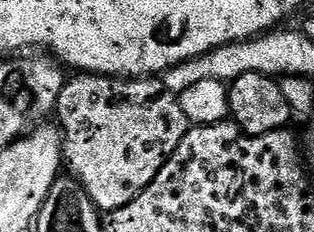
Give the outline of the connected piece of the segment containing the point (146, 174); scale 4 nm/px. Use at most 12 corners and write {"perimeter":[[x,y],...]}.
{"perimeter":[[84,72],[55,111],[98,211],[131,204],[191,123],[160,77]]}

